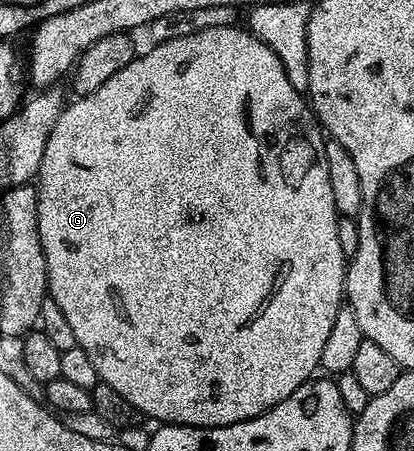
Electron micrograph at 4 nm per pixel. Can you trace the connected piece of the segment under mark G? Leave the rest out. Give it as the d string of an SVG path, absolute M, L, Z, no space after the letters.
M220 26L212 30L200 30L196 34L188 34L184 38L172 38L163 44L154 44L146 53L135 55L124 70L116 70L104 86L92 90L92 94L78 96L71 99L62 109L60 118L56 118L56 126L52 126L52 134L46 136L44 158L40 162L40 170L36 177L38 190L38 229L40 230L40 246L44 250L46 263L46 287L49 299L60 306L68 326L72 326L72 334L76 334L78 348L88 354L92 366L96 366L96 374L101 383L112 386L123 398L128 398L132 406L143 417L151 416L154 422L169 422L172 424L191 424L197 428L215 428L228 426L236 422L244 422L248 418L256 418L267 412L272 406L287 400L301 384L305 384L319 371L324 345L328 334L332 330L336 314L344 306L344 293L346 291L346 270L348 257L340 250L340 241L337 238L336 202L332 198L332 185L328 179L328 158L326 157L327 137L324 129L314 115L307 97L288 82L288 74L280 62L280 58L269 46L256 38L253 32L242 26Z

